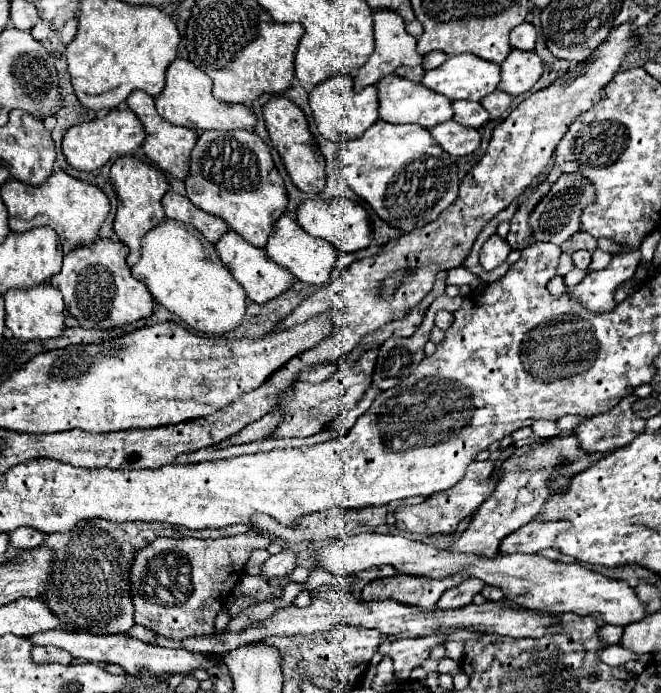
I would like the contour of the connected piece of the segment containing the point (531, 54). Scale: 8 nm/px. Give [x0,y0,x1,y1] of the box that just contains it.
[498,49,544,95]

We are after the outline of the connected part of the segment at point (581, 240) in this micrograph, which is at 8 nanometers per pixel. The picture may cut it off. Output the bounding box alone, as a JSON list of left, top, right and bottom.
[562,233,598,253]

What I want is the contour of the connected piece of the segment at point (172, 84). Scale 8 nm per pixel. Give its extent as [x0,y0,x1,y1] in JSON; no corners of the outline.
[156,59,256,131]

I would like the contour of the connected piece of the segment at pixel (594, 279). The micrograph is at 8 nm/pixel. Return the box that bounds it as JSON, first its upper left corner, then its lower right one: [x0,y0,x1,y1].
[566,251,640,315]

